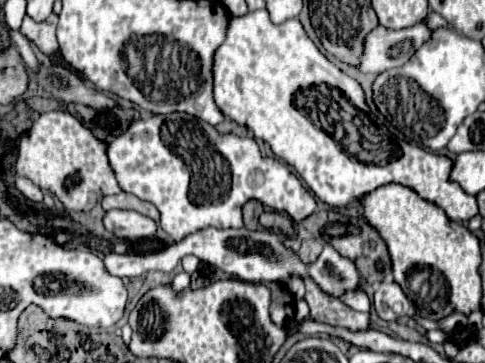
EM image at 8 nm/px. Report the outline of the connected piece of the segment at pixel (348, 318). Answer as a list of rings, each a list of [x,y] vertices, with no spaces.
[[[306,278],[304,282],[306,282],[306,298],[308,298],[310,314],[314,320],[330,324],[330,326],[340,326],[340,328],[346,328],[352,332],[368,330],[366,312],[356,312],[356,310],[344,306],[338,298],[330,296],[318,284],[314,284],[312,278]]]

